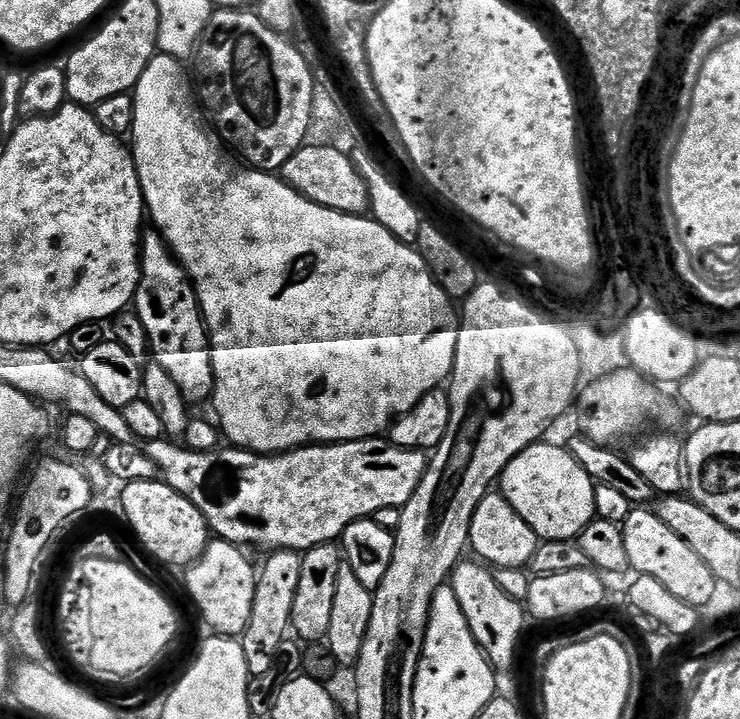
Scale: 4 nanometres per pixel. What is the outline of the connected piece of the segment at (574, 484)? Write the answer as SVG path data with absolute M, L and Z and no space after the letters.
M548 443L531 444L517 454L499 478L498 492L518 510L522 522L526 522L541 541L575 541L586 526L597 519L597 483L582 470L567 447Z

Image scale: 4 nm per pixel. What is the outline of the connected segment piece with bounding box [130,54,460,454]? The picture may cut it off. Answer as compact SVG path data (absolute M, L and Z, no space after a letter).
M157 54L152 57L146 70L142 70L142 78L138 78L134 89L134 126L130 133L130 151L136 161L147 215L151 223L152 220L156 223L153 224L155 231L164 237L176 261L183 266L192 285L196 287L200 314L204 317L204 327L208 329L212 369L216 379L210 400L216 403L216 416L220 419L218 424L223 435L228 435L235 447L261 454L291 452L293 448L310 444L335 444L379 437L383 433L380 431L384 427L385 431L397 416L409 412L427 392L433 392L451 377L460 333L458 312L452 309L453 297L432 275L432 269L423 255L413 245L404 244L397 236L390 234L390 230L386 230L386 226L377 220L367 215L351 216L326 206L318 206L300 192L295 192L279 175L245 166L234 158L233 153L206 123L194 95L193 81L189 73L188 76L184 73L184 67L175 56Z

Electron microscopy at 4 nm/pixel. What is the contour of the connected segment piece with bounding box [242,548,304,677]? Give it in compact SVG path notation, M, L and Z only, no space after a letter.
M285 548L273 551L259 569L254 590L254 610L250 613L250 626L246 626L242 637L246 666L249 677L266 674L276 661L282 642L289 635L292 627L294 600L298 595L298 582L302 579L303 555Z

